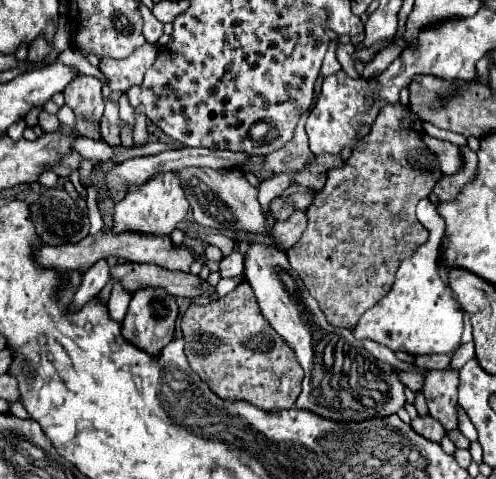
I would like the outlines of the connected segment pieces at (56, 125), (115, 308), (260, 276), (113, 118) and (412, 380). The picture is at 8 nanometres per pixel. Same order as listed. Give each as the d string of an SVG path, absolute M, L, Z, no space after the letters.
M40 112L38 124L40 124L40 128L42 128L44 132L60 132L60 122L58 122L58 118L56 118L56 116L50 116L50 114L46 114L46 112Z
M116 282L114 288L112 288L112 294L108 298L108 316L114 322L122 322L124 320L128 304L130 304L130 298L132 296L128 292L124 292L124 288L120 286L120 282Z
M250 242L248 248L248 258L246 258L246 282L252 286L256 300L260 304L262 316L268 320L268 324L286 340L286 344L294 350L294 356L298 364L304 370L304 382L302 382L302 392L296 400L296 408L314 412L322 418L336 420L336 422L362 422L362 420L372 420L378 416L390 416L396 414L404 404L404 384L398 378L398 370L390 364L384 364L376 360L360 340L352 336L352 330L348 328L334 328L326 322L322 310L318 308L318 302L308 294L304 288L300 276L290 268L288 258L284 252L276 250L270 244L258 244Z
M106 100L106 110L102 116L102 124L100 124L100 132L102 132L102 140L110 146L118 146L120 144L120 118L118 118L118 104Z
M406 372L406 374L404 374L404 384L406 384L410 390L418 390L418 388L422 388L422 384L424 384L424 374Z

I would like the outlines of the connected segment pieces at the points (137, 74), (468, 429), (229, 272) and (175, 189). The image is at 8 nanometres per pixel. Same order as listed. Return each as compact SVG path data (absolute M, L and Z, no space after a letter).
M144 44L142 48L136 48L128 58L124 60L110 60L102 58L100 60L100 70L104 76L110 80L110 90L126 92L132 86L142 84L142 78L146 70L154 64L158 48L154 44Z
M458 408L458 420L460 420L460 432L462 432L470 442L474 442L474 440L478 438L478 434L476 434L476 430L472 428L472 422L470 422L470 418L466 416L466 412L464 412L462 408Z
M234 250L232 254L228 254L220 260L220 270L218 272L220 272L222 278L236 278L236 276L242 274L242 264L244 264L242 254L238 250Z
M166 172L162 176L154 176L152 180L148 180L144 186L140 188L130 188L128 196L124 200L120 200L114 206L114 214L112 214L112 232L140 232L140 234L152 234L152 236L164 236L170 234L176 224L188 214L190 204L184 198L180 180L174 172Z

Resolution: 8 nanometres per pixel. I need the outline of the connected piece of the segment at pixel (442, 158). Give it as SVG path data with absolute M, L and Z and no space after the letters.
M424 136L424 142L430 148L430 152L436 154L444 174L460 172L460 168L462 168L462 152L460 152L458 146L450 144L450 142L444 142L444 140L438 140L438 138L432 138L432 136Z

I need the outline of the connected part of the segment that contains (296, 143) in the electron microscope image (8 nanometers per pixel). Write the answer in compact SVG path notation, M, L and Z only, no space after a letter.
M307 110L302 114L298 126L294 131L294 137L286 146L266 156L264 166L270 172L286 172L288 176L294 176L302 166L306 166L314 154L310 151L308 136L305 131L306 119L311 111Z

